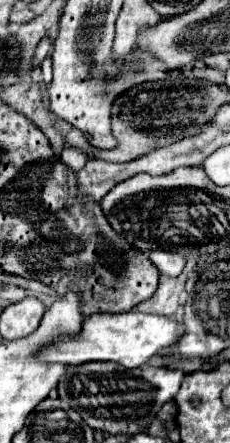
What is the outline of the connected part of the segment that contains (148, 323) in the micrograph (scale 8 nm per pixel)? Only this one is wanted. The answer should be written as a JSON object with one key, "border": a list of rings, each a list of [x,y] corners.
{"border":[[[120,313],[120,315],[92,315],[82,323],[82,335],[78,339],[62,339],[56,345],[48,347],[42,357],[46,361],[58,361],[68,365],[80,365],[88,361],[114,361],[124,367],[138,367],[148,363],[148,359],[162,349],[178,345],[184,333],[184,323],[174,315],[148,315],[148,313]]]}

